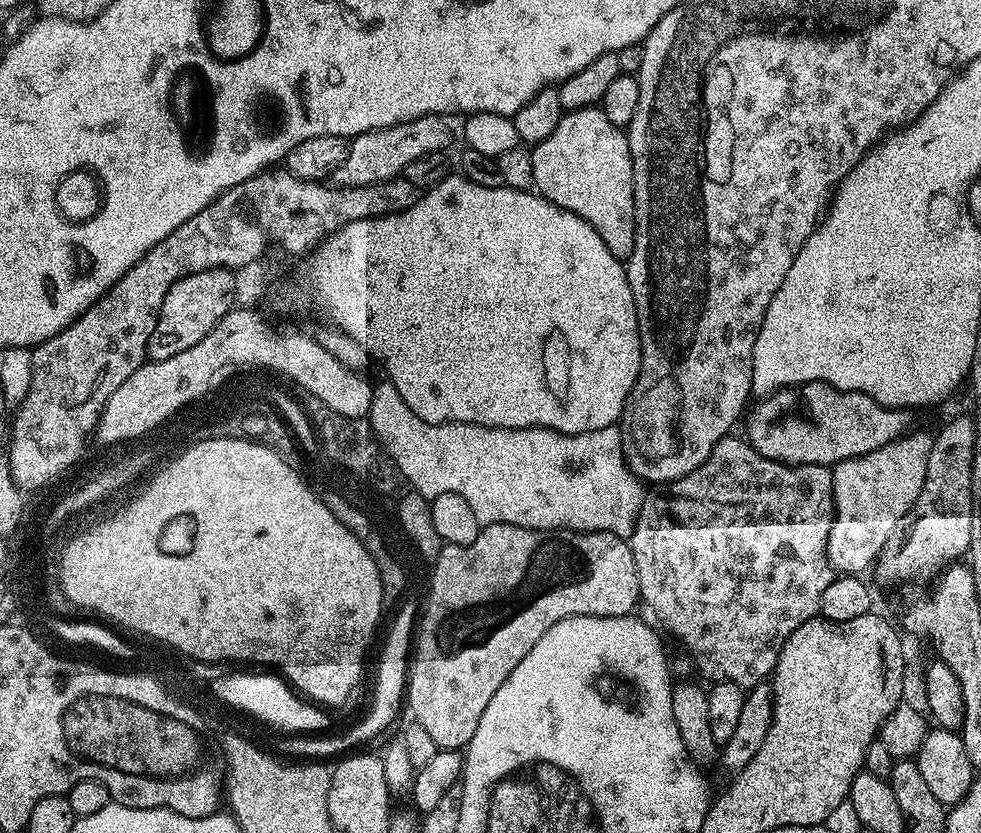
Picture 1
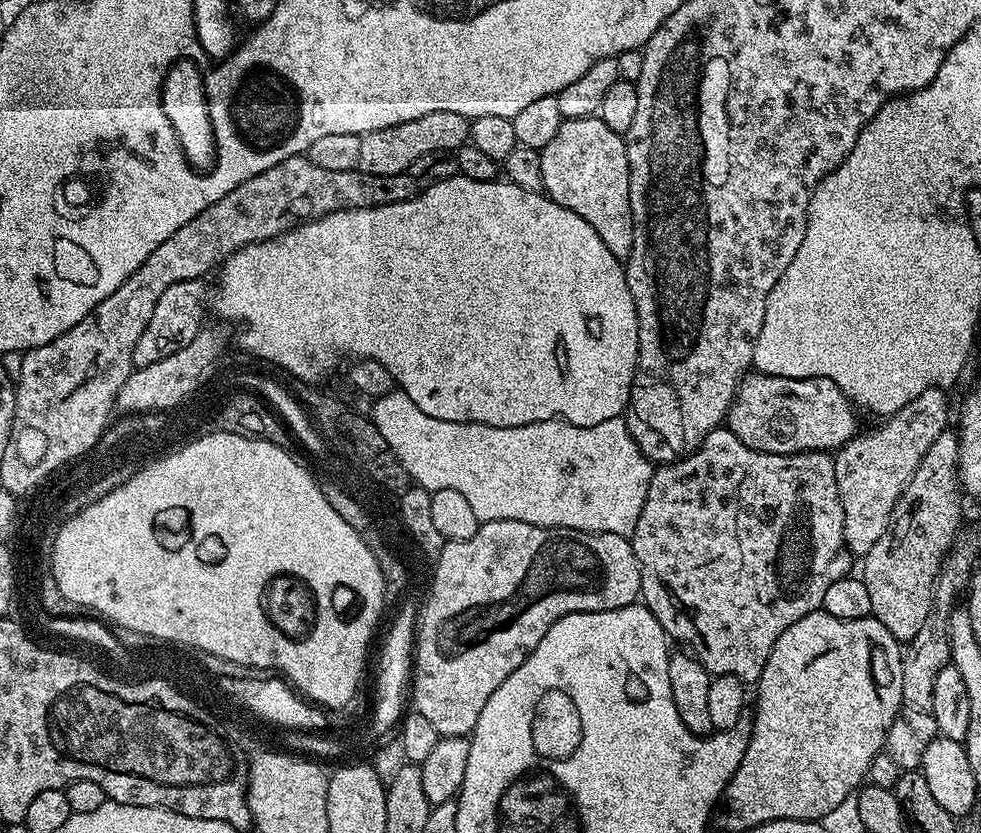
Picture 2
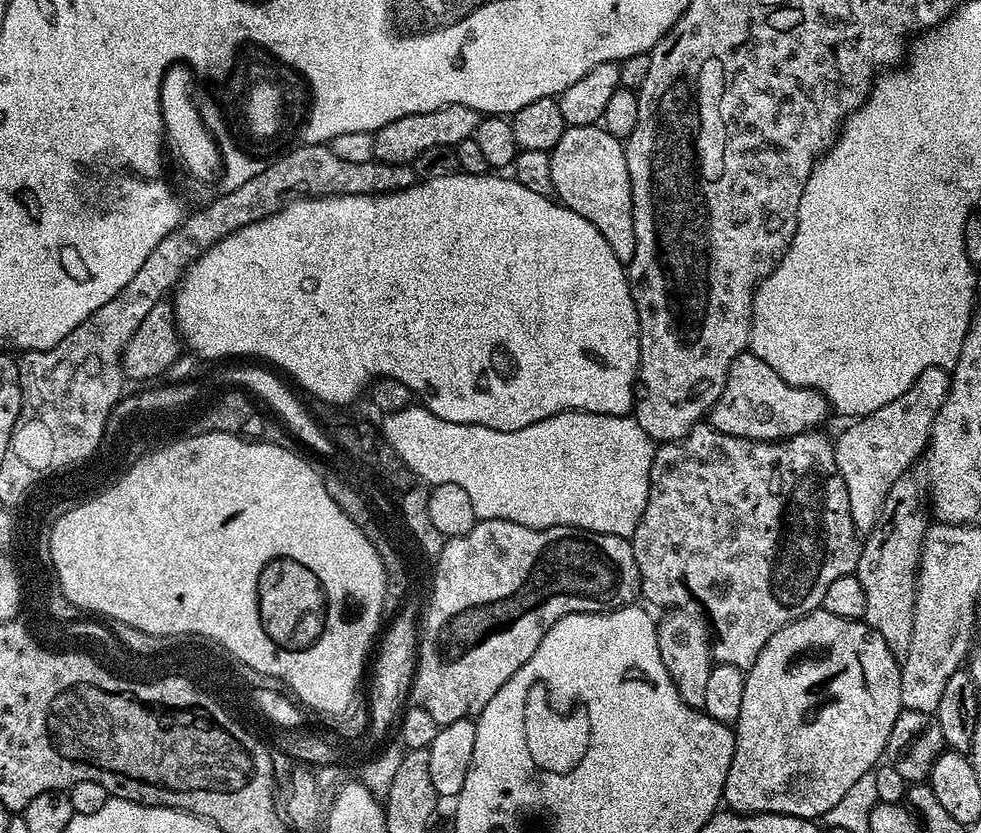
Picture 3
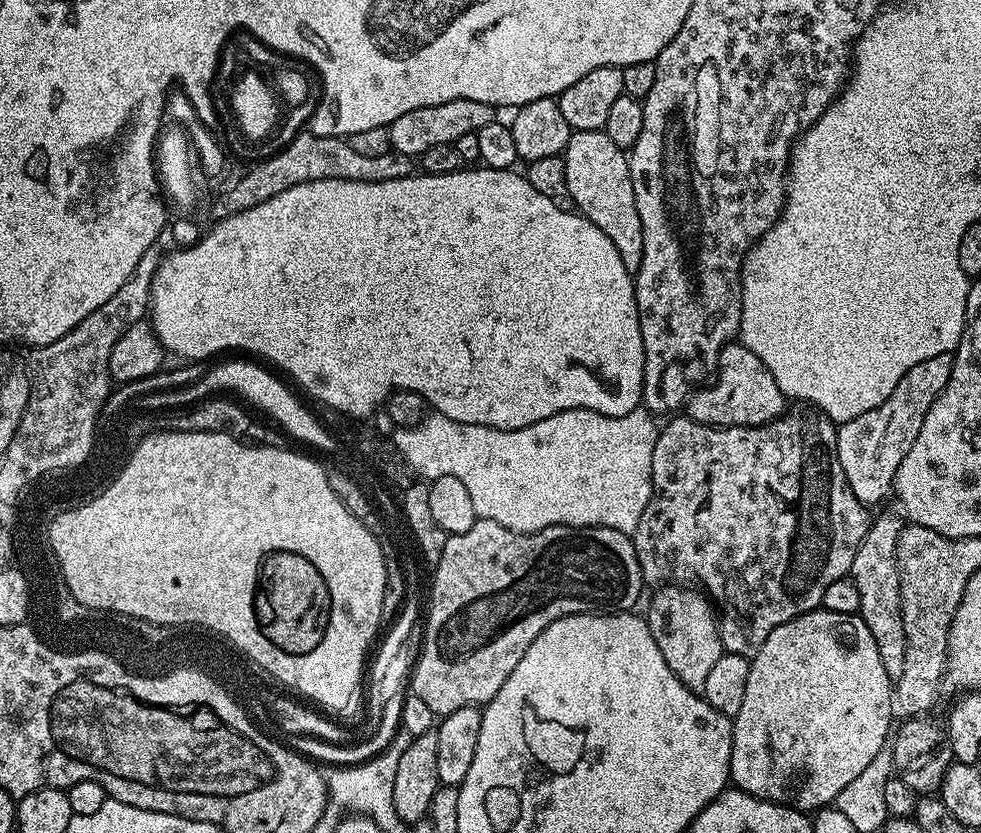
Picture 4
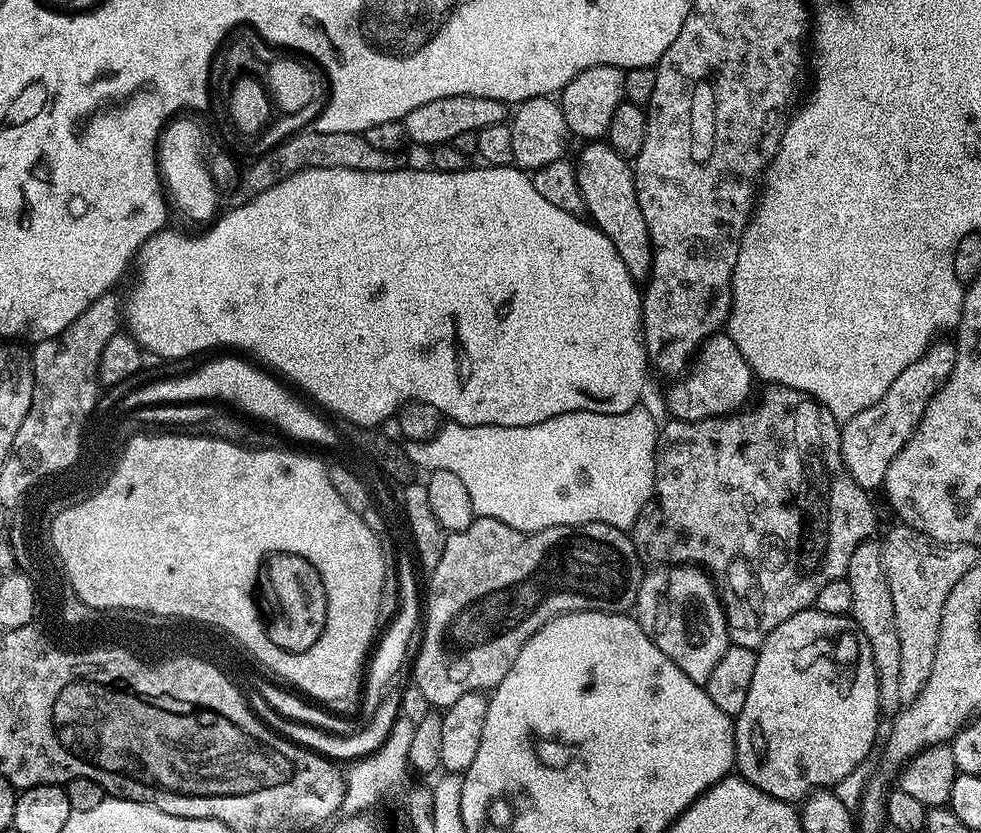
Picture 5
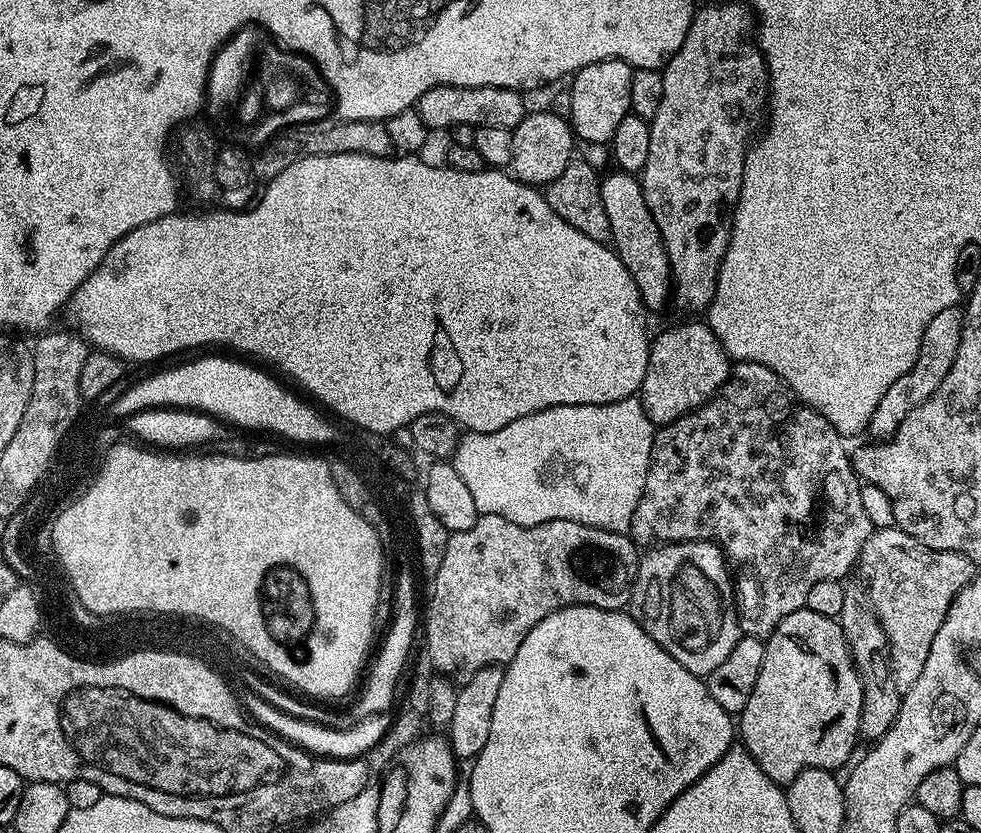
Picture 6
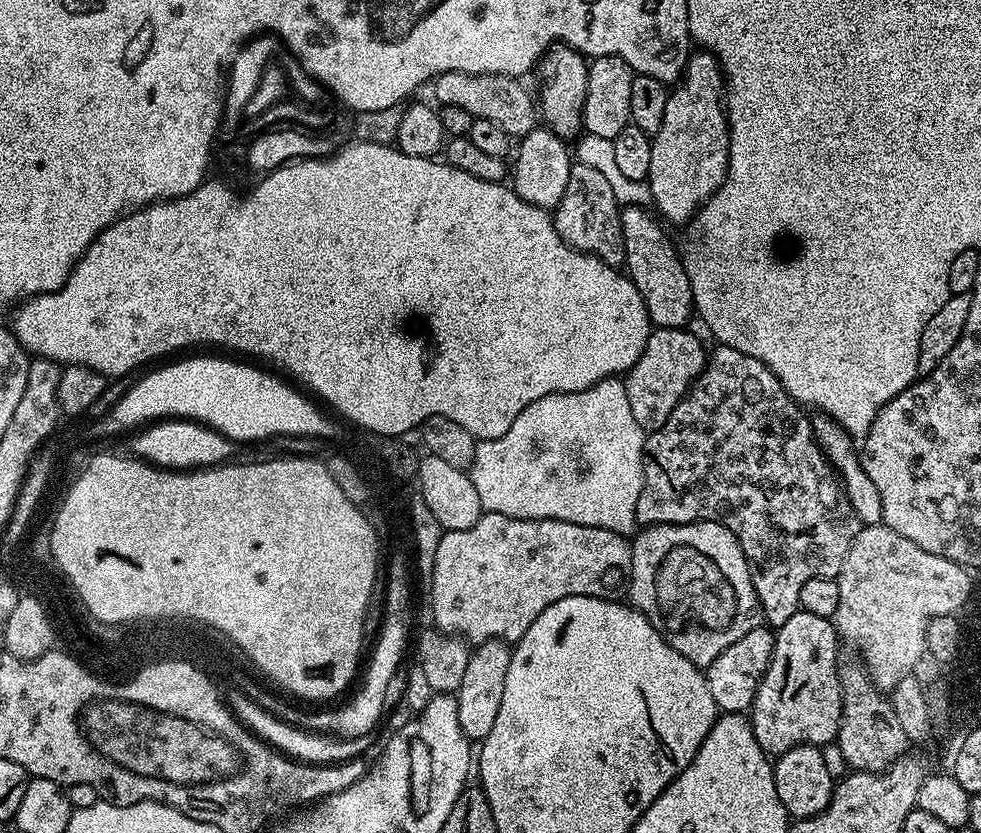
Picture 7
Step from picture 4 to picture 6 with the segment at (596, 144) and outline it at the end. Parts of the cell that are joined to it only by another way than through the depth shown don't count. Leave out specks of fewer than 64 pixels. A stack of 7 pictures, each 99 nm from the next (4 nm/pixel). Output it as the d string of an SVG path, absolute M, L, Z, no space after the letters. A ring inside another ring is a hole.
M612 170L608 177L605 175L601 179L600 193L602 206L606 206L606 218L610 218L611 247L618 254L622 266L630 270L630 278L634 278L634 286L638 286L638 294L645 309L652 314L662 311L672 300L672 271L662 242L662 234L658 234L658 222L654 222L654 214L650 214L646 206L646 198L640 189L639 179L631 172Z

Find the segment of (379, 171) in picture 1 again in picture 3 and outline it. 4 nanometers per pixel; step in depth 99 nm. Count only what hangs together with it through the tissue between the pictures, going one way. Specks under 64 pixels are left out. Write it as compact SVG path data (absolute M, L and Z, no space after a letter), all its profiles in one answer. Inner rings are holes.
M447 104L438 110L419 112L418 114L406 114L406 118L398 118L386 126L382 126L374 133L374 157L384 164L411 164L418 154L425 150L435 148L455 148L458 142L472 139L473 134L478 130L478 122L482 119L481 113L473 110L465 104Z

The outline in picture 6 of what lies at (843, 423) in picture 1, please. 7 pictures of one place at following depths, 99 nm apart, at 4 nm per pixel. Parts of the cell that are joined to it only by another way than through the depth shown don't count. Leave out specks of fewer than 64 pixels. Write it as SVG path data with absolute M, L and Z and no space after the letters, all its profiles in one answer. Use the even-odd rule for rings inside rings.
M707 323L680 324L655 333L648 345L646 378L638 393L653 425L663 426L682 418L693 408L701 408L728 381L734 367L722 342L708 329Z

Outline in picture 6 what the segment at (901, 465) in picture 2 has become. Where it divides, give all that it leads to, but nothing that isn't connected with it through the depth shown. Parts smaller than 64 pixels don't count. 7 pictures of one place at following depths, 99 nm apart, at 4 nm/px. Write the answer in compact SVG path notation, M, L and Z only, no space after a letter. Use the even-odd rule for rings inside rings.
M957 306L941 310L931 322L926 322L926 334L922 334L922 346L918 350L918 358L914 366L886 394L882 394L882 402L874 410L872 420L866 429L867 435L873 441L879 442L888 439L898 430L902 418L914 410L914 406L922 406L938 386L942 386L942 378L950 374L950 366L954 366L954 358L958 358L958 342L962 342L962 330L964 329L964 308Z

